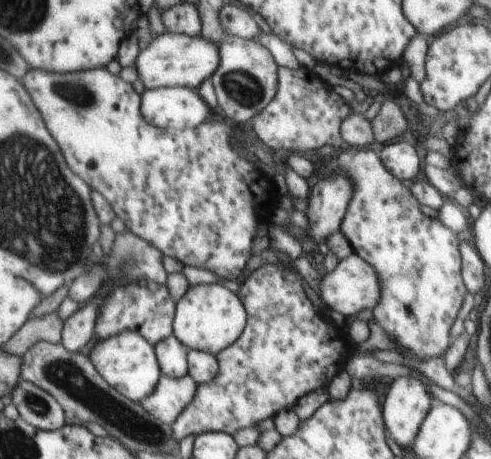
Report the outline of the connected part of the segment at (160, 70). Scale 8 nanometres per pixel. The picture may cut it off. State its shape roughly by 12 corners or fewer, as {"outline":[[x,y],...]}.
{"outline":[[166,32],[134,67],[146,90],[198,89],[219,67],[201,35]]}

